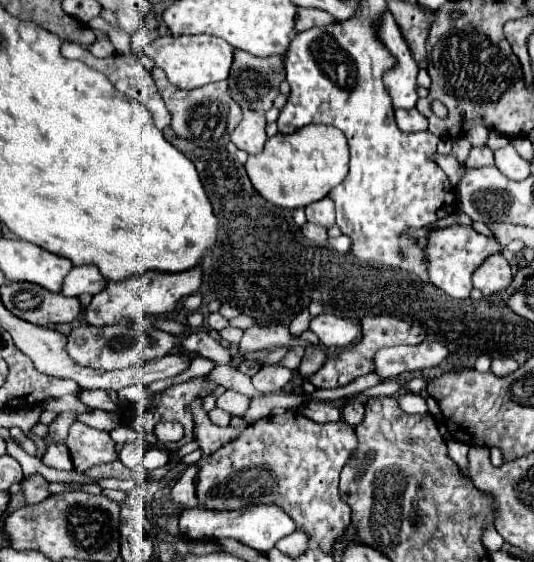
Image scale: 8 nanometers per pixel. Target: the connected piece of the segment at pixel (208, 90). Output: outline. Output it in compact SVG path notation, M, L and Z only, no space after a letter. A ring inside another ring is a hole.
M154 68L152 70L154 82L158 86L158 92L162 94L162 100L166 108L172 114L172 130L190 142L194 142L198 148L224 148L230 142L230 134L242 120L242 108L234 104L234 100L228 94L228 82L216 82L216 84L206 84L196 90L180 90L172 86L162 70Z

